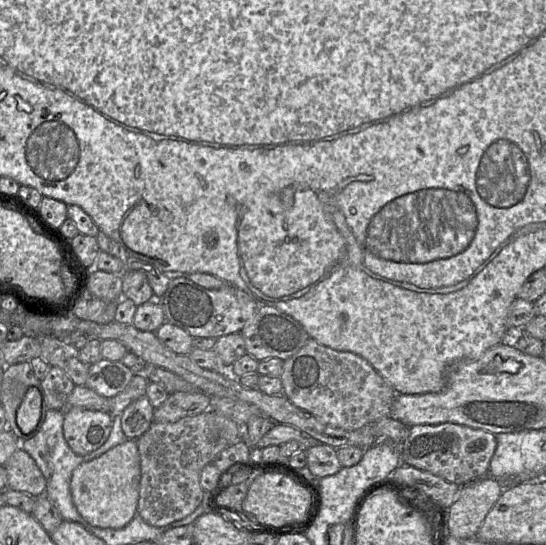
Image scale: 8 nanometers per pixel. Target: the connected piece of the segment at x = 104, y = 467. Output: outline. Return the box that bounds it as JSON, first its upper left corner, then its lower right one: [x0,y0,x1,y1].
[70,439,140,529]

